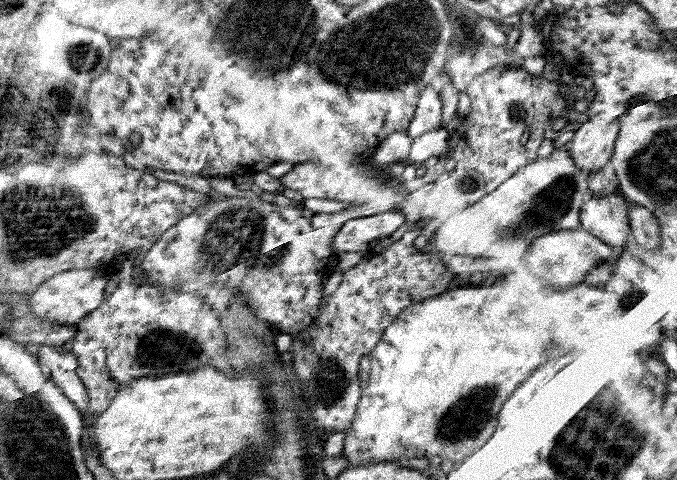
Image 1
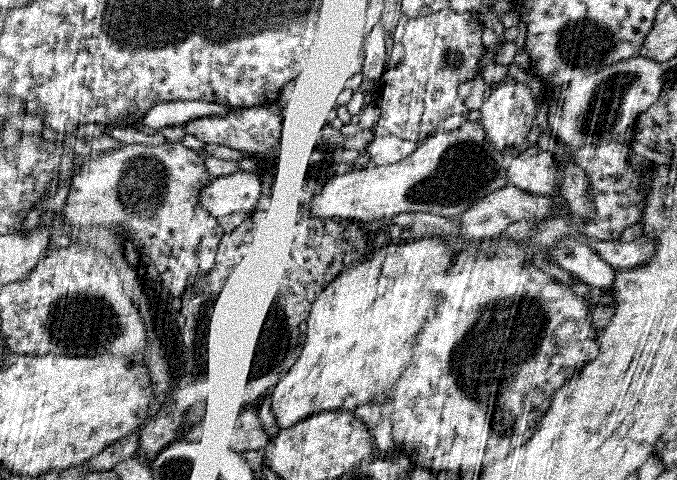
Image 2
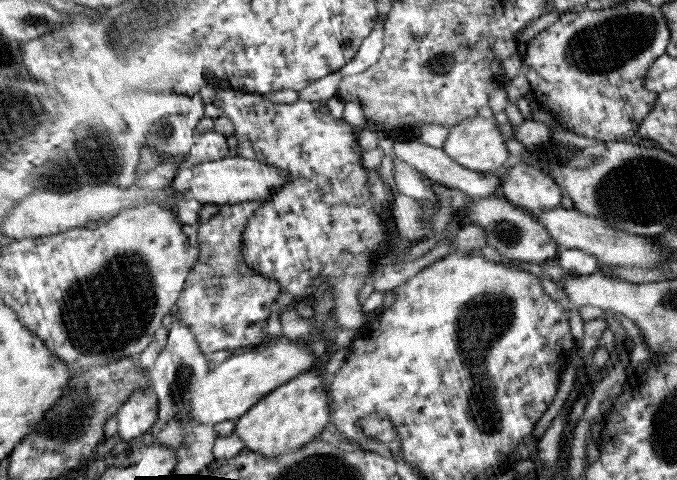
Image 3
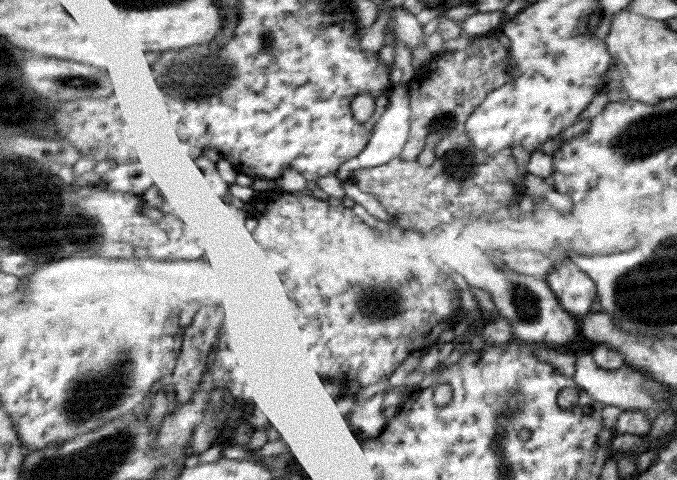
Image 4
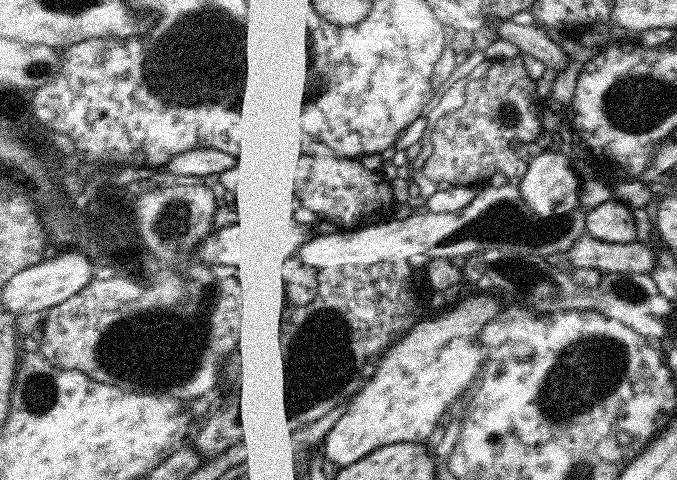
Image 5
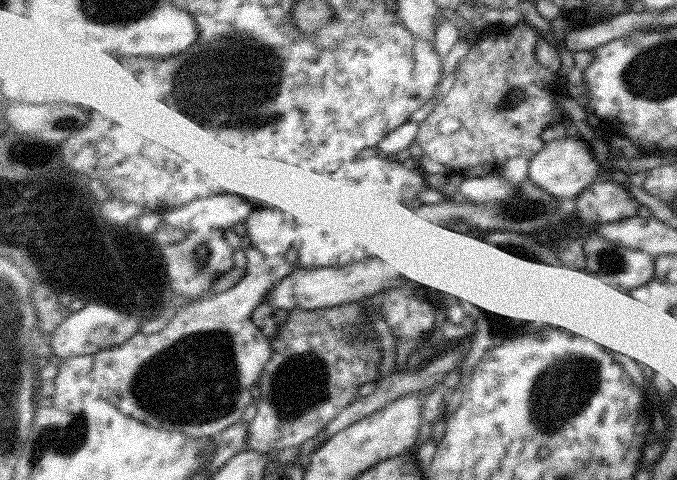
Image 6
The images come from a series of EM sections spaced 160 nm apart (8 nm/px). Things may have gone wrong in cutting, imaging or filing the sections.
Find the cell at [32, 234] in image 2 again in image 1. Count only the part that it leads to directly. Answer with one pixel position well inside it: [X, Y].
[67, 298]

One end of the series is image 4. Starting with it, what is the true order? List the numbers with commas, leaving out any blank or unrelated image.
4, 3, 6, 5, 2, 1

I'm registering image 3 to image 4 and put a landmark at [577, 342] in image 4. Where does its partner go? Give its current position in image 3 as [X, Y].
[549, 251]

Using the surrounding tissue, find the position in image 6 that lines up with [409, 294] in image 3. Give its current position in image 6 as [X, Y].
[485, 371]

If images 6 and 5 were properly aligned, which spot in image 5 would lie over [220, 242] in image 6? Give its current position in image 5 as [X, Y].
[197, 185]

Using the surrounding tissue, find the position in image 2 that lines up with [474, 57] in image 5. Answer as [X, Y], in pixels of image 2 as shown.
[413, 6]

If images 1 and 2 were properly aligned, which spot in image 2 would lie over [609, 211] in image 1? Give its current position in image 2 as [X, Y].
[537, 163]

